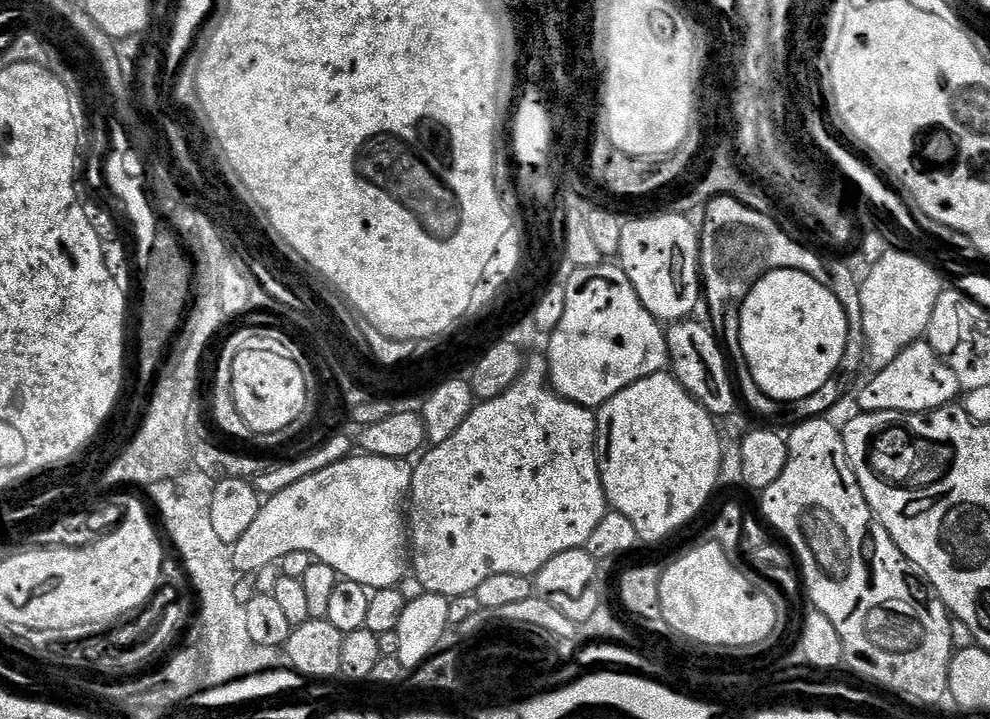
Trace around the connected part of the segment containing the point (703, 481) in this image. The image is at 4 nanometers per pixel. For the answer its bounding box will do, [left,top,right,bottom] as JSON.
[595,371,724,545]

